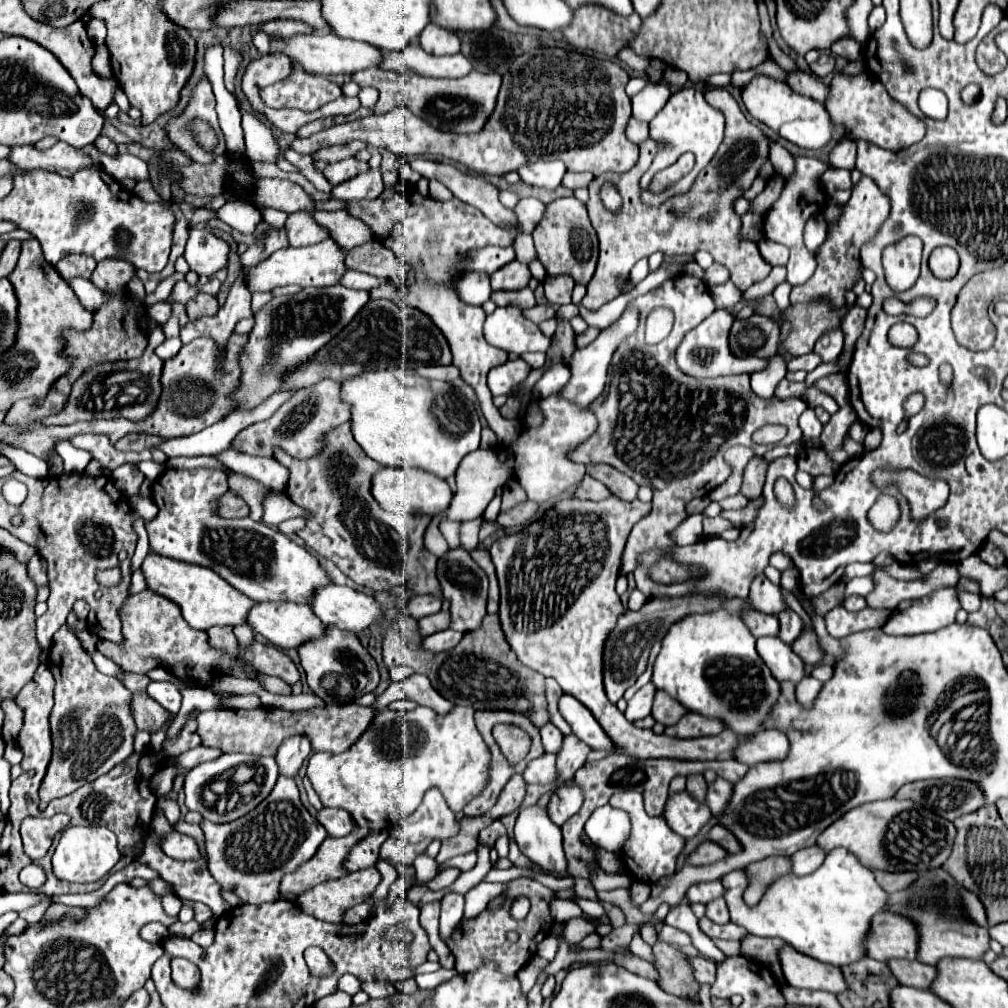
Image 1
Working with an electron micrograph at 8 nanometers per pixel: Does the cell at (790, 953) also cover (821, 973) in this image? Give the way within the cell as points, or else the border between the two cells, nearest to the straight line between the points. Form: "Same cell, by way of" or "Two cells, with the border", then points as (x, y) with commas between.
Same cell, by way of (806, 966)

